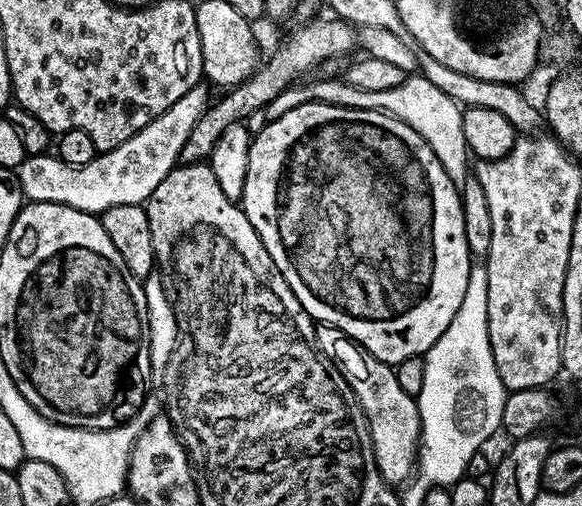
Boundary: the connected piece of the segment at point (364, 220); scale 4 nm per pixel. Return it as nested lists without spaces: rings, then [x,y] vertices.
[[[306,103],[297,105],[297,109],[289,109],[289,113],[279,119],[270,120],[252,138],[241,206],[253,229],[257,229],[269,257],[273,257],[273,265],[277,265],[289,289],[293,289],[297,301],[301,301],[303,312],[310,315],[316,324],[342,331],[382,363],[397,365],[406,359],[426,356],[427,350],[439,340],[441,333],[445,333],[449,321],[453,321],[457,309],[461,309],[461,301],[465,301],[473,256],[465,241],[463,204],[459,201],[459,193],[460,188],[449,177],[449,173],[441,169],[441,161],[437,161],[428,143],[394,115],[388,115],[385,111],[366,111],[328,103]]]

